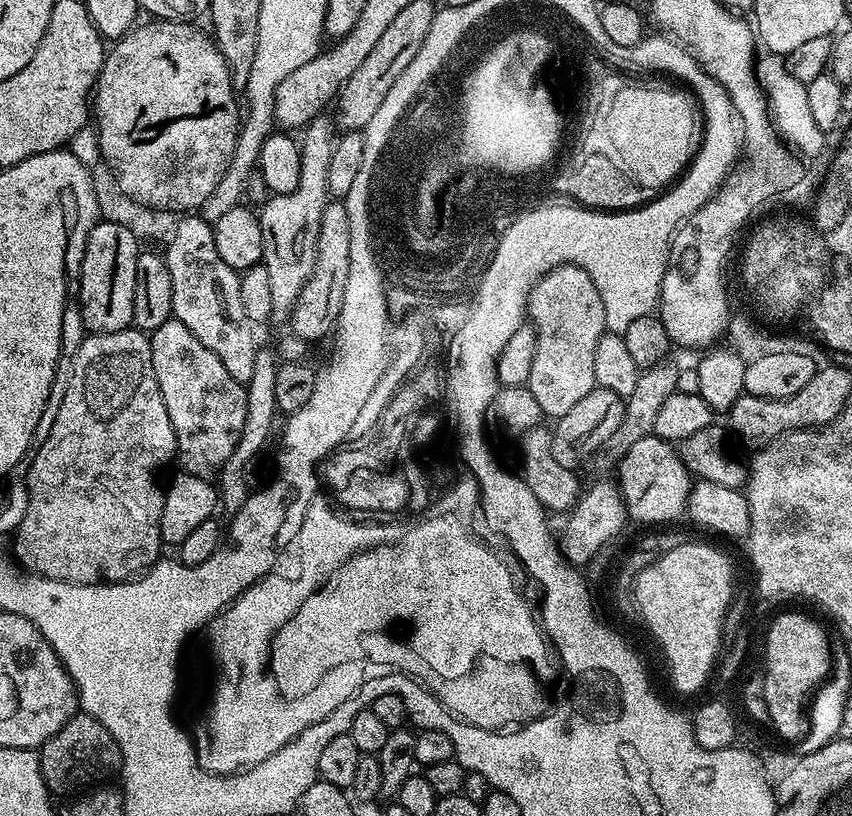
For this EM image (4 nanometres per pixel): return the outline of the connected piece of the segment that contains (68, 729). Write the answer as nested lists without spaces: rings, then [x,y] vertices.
[[[77,714],[70,717],[66,726],[58,730],[38,749],[40,769],[38,775],[47,786],[49,793],[64,796],[67,792],[79,793],[93,786],[103,785],[103,780],[114,777],[120,770],[120,747],[114,742],[114,734],[92,716]]]

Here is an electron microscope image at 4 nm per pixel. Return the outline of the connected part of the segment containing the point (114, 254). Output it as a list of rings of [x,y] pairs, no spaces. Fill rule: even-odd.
[[[101,219],[86,238],[80,274],[80,318],[92,334],[114,334],[133,327],[134,270],[142,248],[126,226]]]

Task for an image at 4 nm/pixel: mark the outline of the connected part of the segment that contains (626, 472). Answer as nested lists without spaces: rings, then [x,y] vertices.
[[[655,434],[638,438],[638,442],[626,450],[626,458],[622,458],[618,475],[624,511],[640,524],[664,524],[687,509],[688,491],[693,486],[693,477],[682,462],[679,451],[669,441]]]

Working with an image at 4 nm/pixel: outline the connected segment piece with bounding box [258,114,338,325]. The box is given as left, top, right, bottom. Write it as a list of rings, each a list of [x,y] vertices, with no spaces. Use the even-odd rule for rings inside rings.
[[[321,114],[306,125],[302,135],[304,140],[302,136],[299,141],[302,178],[298,182],[298,190],[281,196],[269,195],[264,209],[259,209],[258,212],[264,251],[262,263],[270,274],[270,290],[274,294],[271,319],[273,325],[289,323],[298,294],[302,294],[302,286],[306,286],[314,270],[322,210],[330,199],[326,176],[330,174],[330,154],[338,139],[337,125],[331,115]]]

